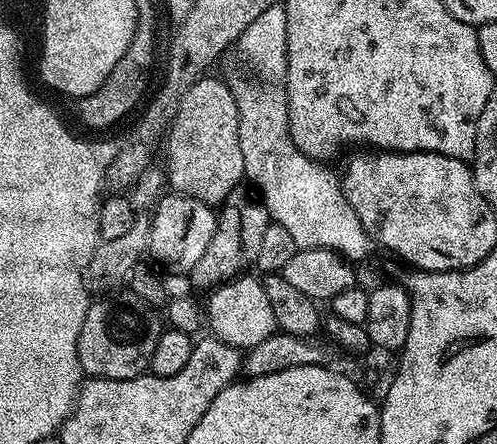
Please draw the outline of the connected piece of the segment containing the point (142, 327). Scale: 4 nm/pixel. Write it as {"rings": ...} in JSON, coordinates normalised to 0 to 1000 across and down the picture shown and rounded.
{"rings":[[[249,655],[237,669],[219,669],[213,678],[189,676],[179,689],[175,709],[167,718],[167,736],[159,745],[159,773],[155,775],[155,797],[163,820],[165,842],[181,851],[205,849],[207,854],[264,854],[286,847],[300,831],[300,811],[312,791],[312,773],[320,773],[328,748],[328,723],[294,694],[294,678],[280,664],[264,655]]]}

